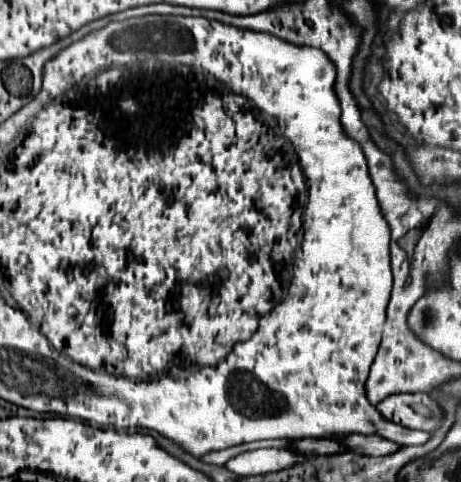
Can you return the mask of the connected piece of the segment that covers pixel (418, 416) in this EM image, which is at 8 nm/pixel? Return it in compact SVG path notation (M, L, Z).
M425 392L391 394L377 404L377 410L383 414L383 418L399 426L423 432L437 430L437 418L441 416L441 408Z

